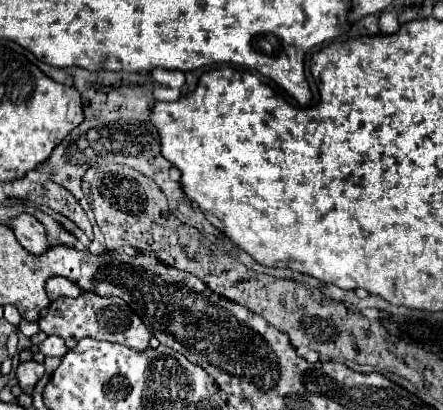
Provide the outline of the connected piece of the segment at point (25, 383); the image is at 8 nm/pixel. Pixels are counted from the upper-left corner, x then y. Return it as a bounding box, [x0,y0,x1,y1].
[16,360,44,394]

